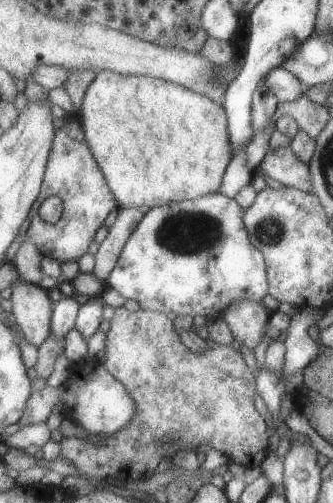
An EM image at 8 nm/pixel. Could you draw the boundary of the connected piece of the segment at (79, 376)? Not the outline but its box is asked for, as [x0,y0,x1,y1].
[16,357,134,437]

